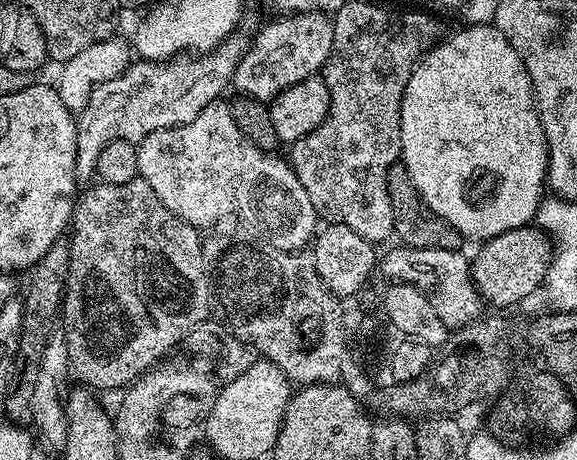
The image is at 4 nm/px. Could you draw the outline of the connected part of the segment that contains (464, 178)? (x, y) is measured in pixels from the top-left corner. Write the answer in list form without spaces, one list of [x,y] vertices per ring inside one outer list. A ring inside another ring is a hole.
[[[492,23],[471,24],[461,26],[454,36],[446,35],[427,55],[422,56],[420,62],[413,67],[411,78],[405,87],[401,99],[401,158],[407,174],[421,196],[421,201],[432,210],[436,216],[443,218],[443,222],[450,224],[462,237],[469,236],[476,242],[484,242],[496,235],[509,231],[509,208],[517,204],[525,204],[529,208],[540,208],[543,197],[547,192],[547,177],[549,174],[549,151],[545,141],[545,131],[541,125],[541,114],[533,98],[533,83],[511,42]]]

